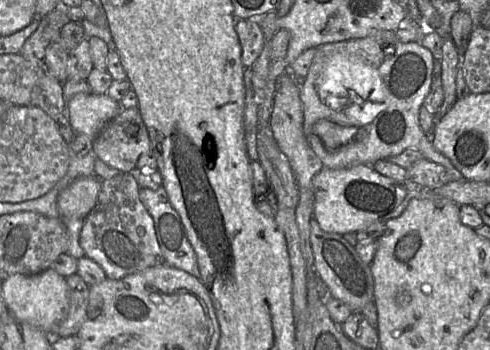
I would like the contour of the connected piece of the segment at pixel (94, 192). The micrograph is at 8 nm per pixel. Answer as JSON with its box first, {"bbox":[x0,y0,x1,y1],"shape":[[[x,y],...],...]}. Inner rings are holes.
{"bbox":[59,176,101,219],"shape":[[[97,176],[77,178],[59,194],[59,213],[66,218],[85,219],[97,203],[101,186]]]}

